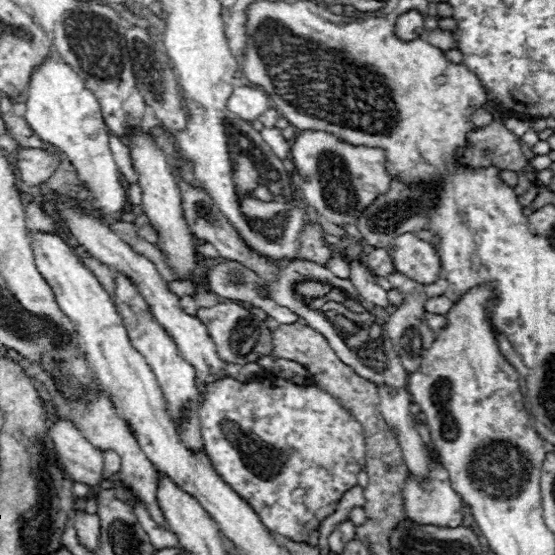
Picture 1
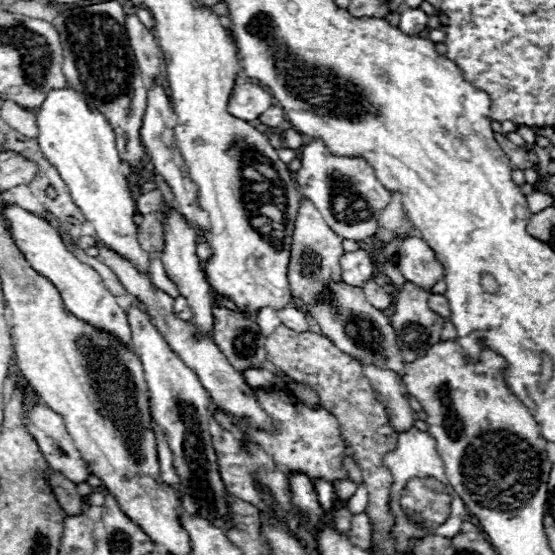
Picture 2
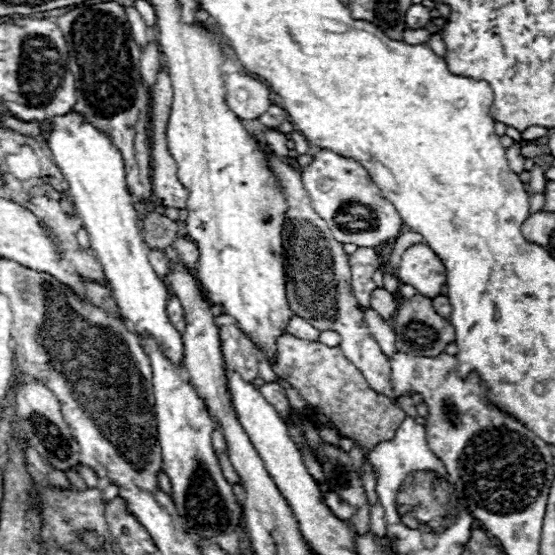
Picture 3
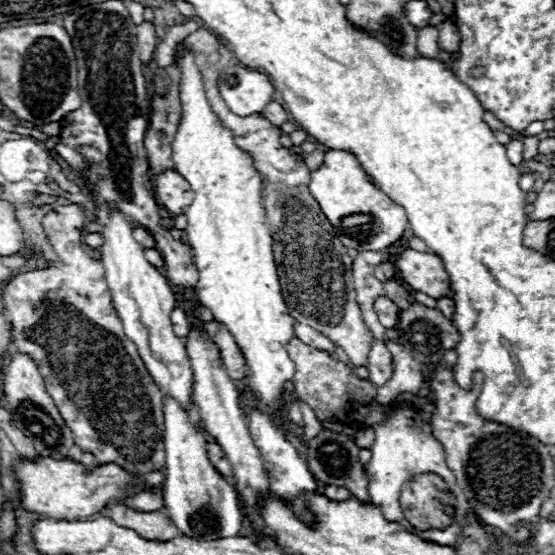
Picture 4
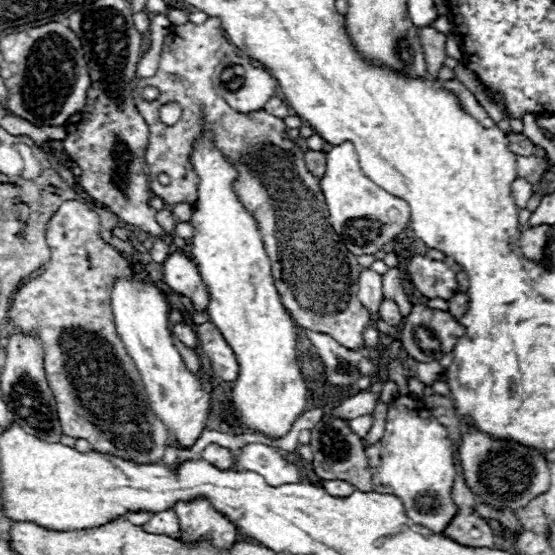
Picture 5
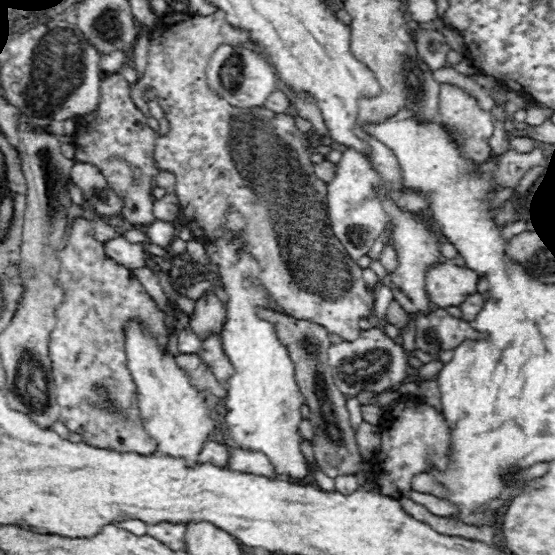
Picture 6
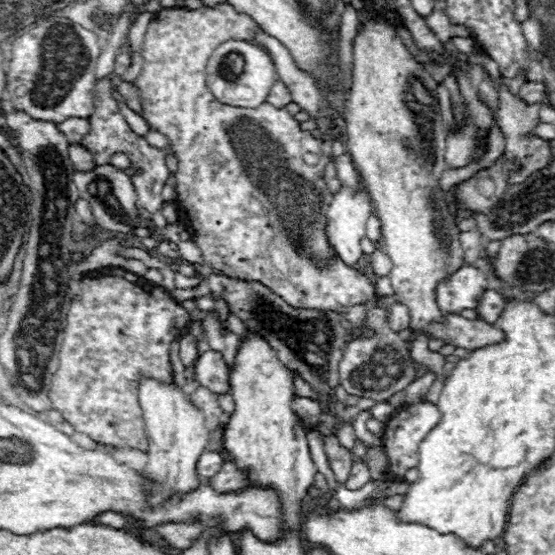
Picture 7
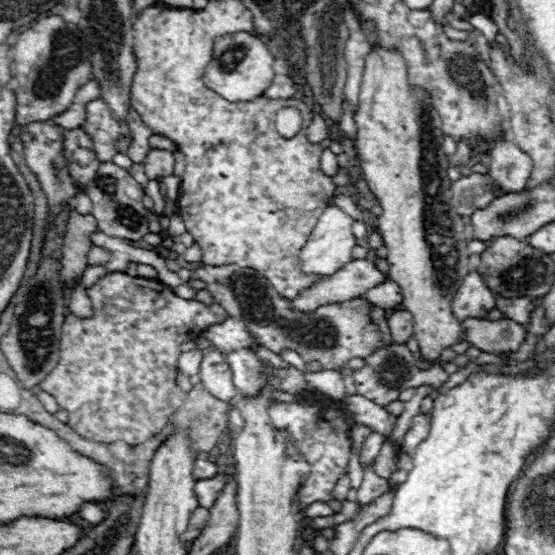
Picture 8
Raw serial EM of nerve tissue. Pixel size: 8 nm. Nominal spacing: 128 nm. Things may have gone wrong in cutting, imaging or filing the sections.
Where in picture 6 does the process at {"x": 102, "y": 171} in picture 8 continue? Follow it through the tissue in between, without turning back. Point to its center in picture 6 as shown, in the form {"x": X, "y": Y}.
{"x": 106, "y": 203}

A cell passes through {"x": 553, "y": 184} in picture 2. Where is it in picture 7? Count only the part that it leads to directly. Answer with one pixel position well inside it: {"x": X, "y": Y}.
{"x": 554, "y": 233}

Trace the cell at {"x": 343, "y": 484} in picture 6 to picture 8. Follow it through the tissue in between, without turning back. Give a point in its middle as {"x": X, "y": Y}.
{"x": 371, "y": 449}

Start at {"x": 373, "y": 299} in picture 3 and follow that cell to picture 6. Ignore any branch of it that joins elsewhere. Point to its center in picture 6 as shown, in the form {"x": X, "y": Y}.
{"x": 400, "y": 319}

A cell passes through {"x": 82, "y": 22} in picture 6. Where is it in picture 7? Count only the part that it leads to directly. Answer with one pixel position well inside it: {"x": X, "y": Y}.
{"x": 113, "y": 1}

